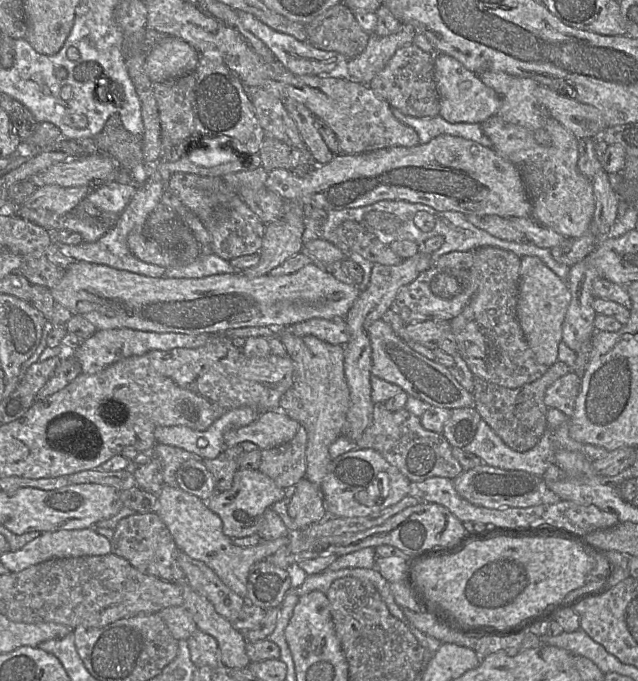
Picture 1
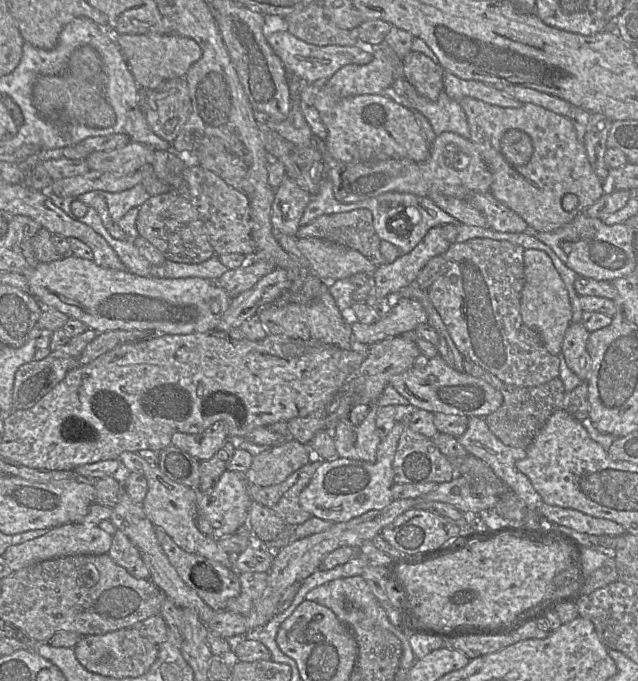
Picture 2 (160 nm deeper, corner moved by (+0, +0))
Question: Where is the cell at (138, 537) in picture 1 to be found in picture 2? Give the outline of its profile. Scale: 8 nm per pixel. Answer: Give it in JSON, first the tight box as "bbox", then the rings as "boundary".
{"bbox":[108,530,150,579],"boundary":[[[120,530],[112,536],[108,555],[137,579],[150,579],[150,572],[137,547]]]}

